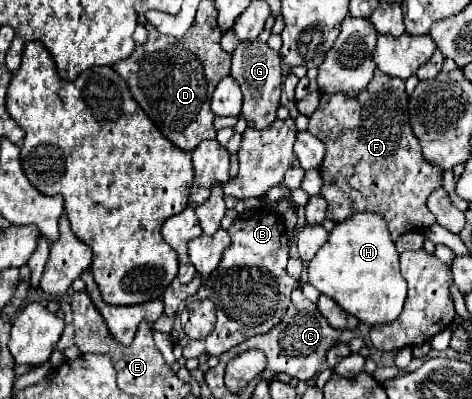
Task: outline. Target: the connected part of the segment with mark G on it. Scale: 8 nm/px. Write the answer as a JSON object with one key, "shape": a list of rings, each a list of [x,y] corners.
{"shape":[[[241,41],[237,49],[233,51],[233,65],[231,65],[231,77],[239,81],[243,91],[243,109],[241,115],[247,119],[251,127],[267,127],[275,121],[275,113],[281,99],[281,55],[267,47],[267,43],[261,41]]]}

